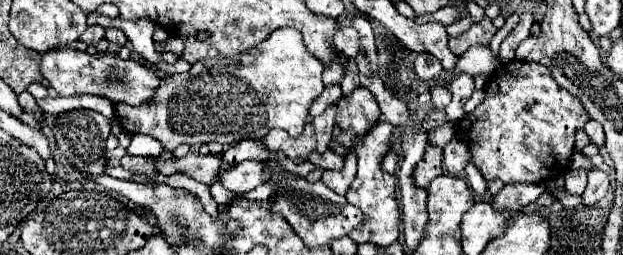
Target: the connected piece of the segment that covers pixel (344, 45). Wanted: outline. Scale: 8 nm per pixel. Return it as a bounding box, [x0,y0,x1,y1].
[334,26,359,58]

